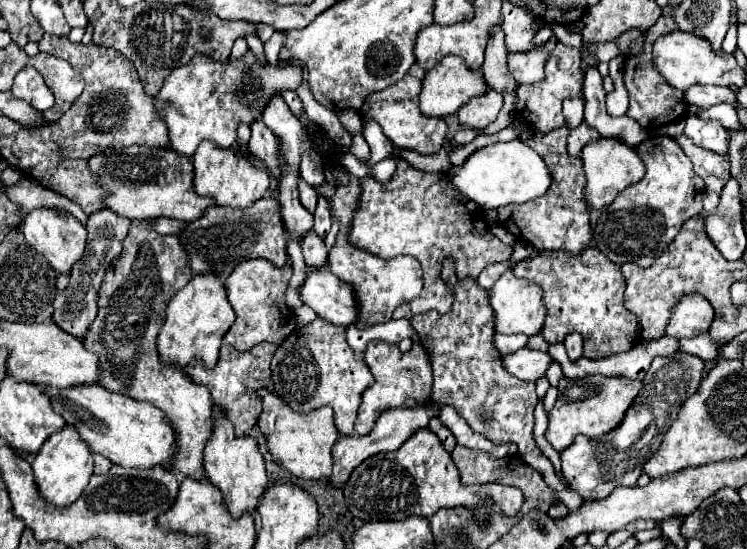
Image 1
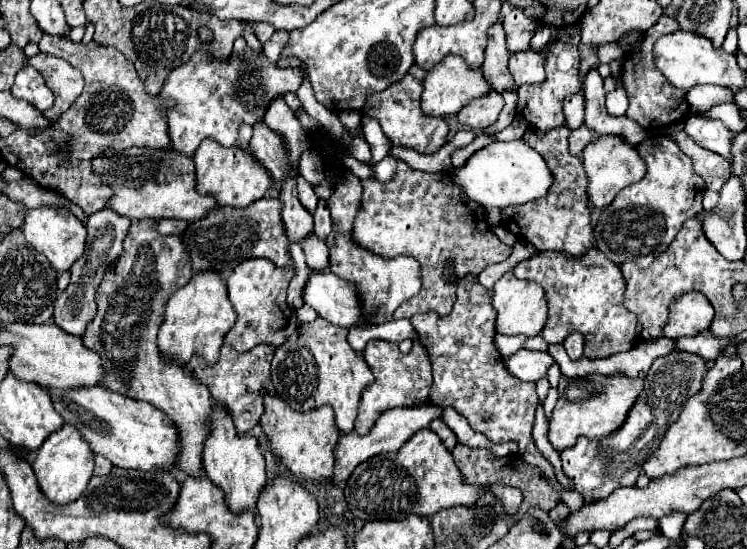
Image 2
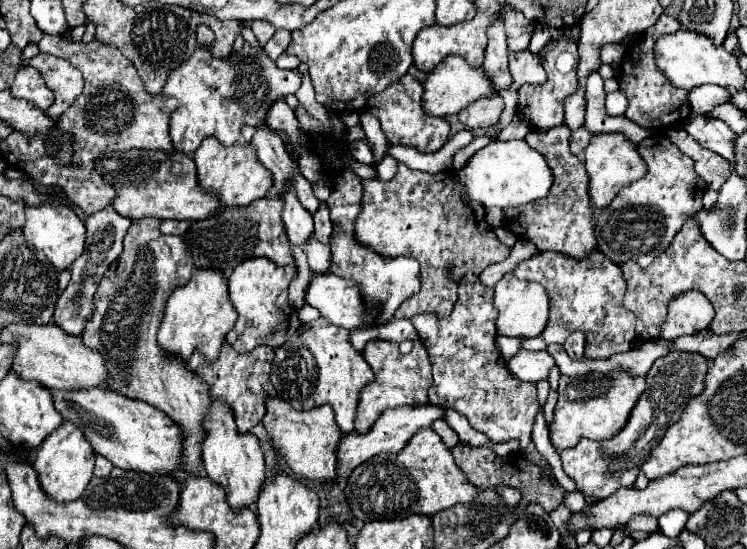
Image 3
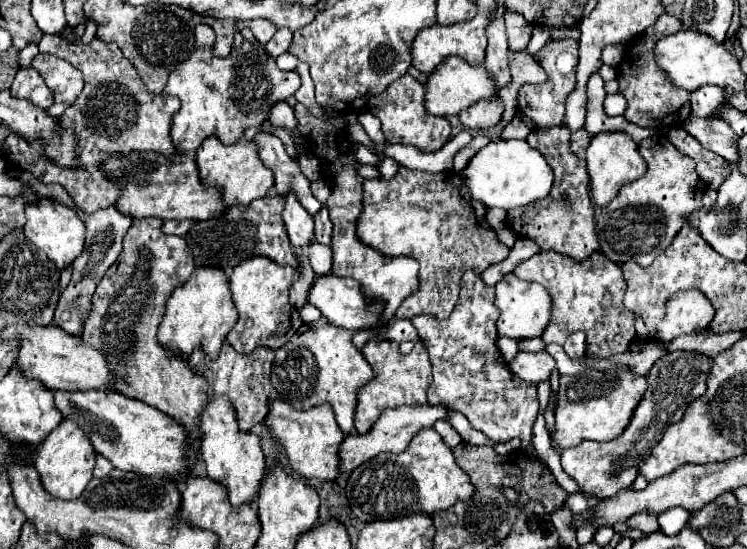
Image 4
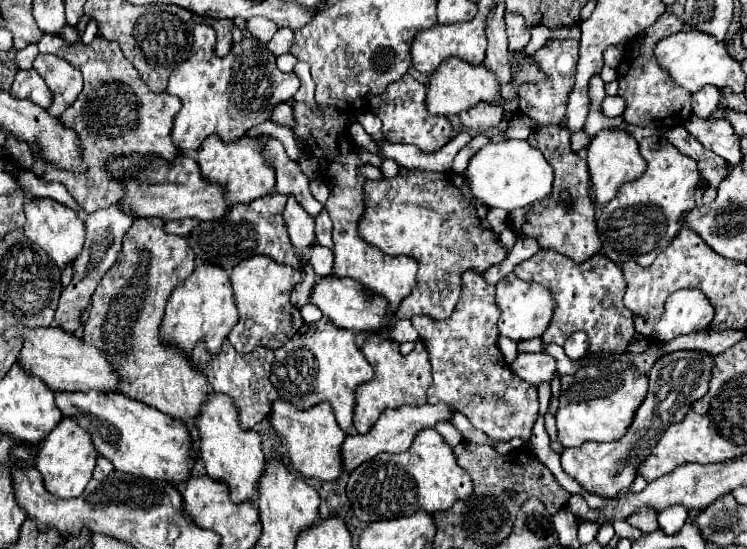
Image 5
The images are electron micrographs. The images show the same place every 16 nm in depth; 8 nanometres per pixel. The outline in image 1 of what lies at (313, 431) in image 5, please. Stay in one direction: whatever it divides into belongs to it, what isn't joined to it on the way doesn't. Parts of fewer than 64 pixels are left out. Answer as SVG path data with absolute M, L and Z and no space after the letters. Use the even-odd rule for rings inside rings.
M260 390L264 412L260 414L258 426L264 428L268 438L270 454L276 462L284 464L284 468L296 478L304 480L320 480L332 474L332 446L338 440L338 428L334 424L334 414L330 406L322 406L308 414L294 412L284 400L268 390Z

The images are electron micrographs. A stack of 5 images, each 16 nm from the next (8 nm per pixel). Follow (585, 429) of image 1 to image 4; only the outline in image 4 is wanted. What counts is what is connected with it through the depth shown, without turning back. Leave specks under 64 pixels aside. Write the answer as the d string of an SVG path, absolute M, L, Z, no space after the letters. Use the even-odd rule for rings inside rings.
M622 364L604 372L588 368L574 378L560 378L554 442L560 444L560 448L572 448L584 440L614 440L630 424L632 412L636 410L636 404L640 404L646 388L646 376L638 376Z

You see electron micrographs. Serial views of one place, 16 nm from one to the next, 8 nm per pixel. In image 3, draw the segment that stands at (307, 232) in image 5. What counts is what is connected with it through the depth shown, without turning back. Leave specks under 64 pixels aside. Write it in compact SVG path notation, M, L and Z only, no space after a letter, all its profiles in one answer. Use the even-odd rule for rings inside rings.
M290 188L286 194L282 194L282 198L284 198L282 220L286 224L288 238L294 246L304 246L314 234L314 220L310 216L310 212L304 212L304 206L296 200L294 188Z

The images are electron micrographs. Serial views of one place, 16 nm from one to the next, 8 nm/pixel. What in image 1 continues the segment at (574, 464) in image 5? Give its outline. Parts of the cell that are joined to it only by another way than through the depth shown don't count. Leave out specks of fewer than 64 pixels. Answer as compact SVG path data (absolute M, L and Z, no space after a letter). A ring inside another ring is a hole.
M676 352L674 356L656 358L644 376L644 390L636 398L636 404L632 404L632 408L628 410L624 424L616 428L616 432L608 434L602 440L578 436L570 448L560 452L562 472L570 482L570 488L576 490L584 500L600 500L618 486L636 486L644 462L656 452L664 434L678 418L684 402L698 392L704 372L704 360L694 354Z

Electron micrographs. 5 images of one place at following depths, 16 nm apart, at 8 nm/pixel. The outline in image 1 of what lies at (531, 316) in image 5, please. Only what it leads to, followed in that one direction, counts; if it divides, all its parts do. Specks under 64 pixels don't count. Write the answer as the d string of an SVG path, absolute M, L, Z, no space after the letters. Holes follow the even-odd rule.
M512 270L504 272L502 278L490 290L490 304L496 312L496 332L500 334L526 334L536 336L546 320L546 304L542 288L536 282L516 278Z

